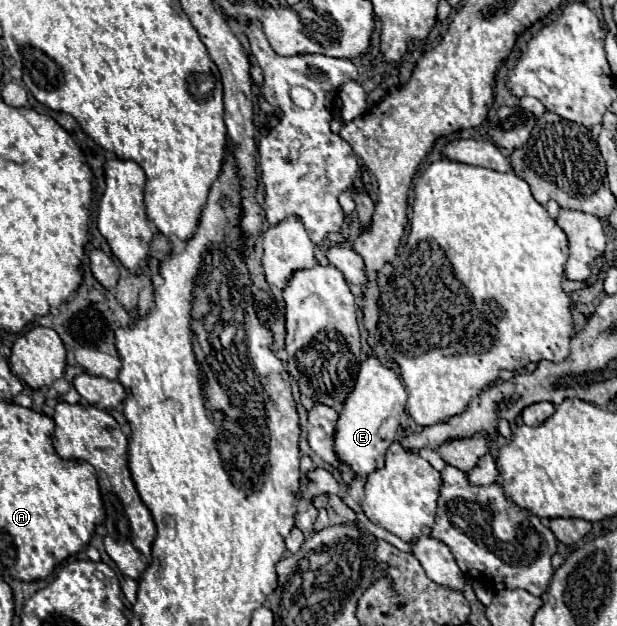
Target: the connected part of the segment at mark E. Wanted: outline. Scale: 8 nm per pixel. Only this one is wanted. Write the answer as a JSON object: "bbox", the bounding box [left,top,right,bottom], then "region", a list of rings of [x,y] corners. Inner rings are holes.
{"bbox":[334,358,406,480],"region":[[[366,358],[360,364],[354,388],[340,410],[334,432],[334,452],[338,460],[352,470],[352,480],[364,480],[372,472],[384,468],[384,454],[394,442],[404,404],[406,390],[402,380],[392,370],[384,368],[376,358]]]}

